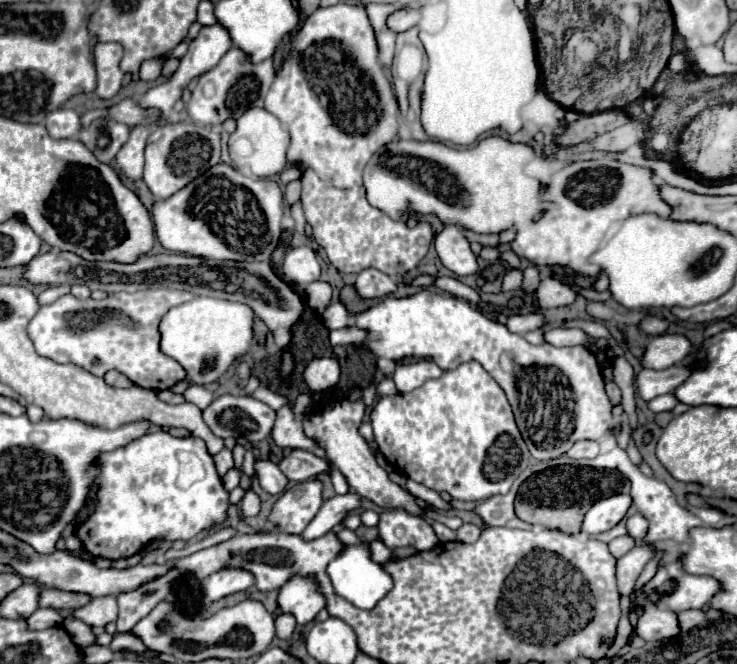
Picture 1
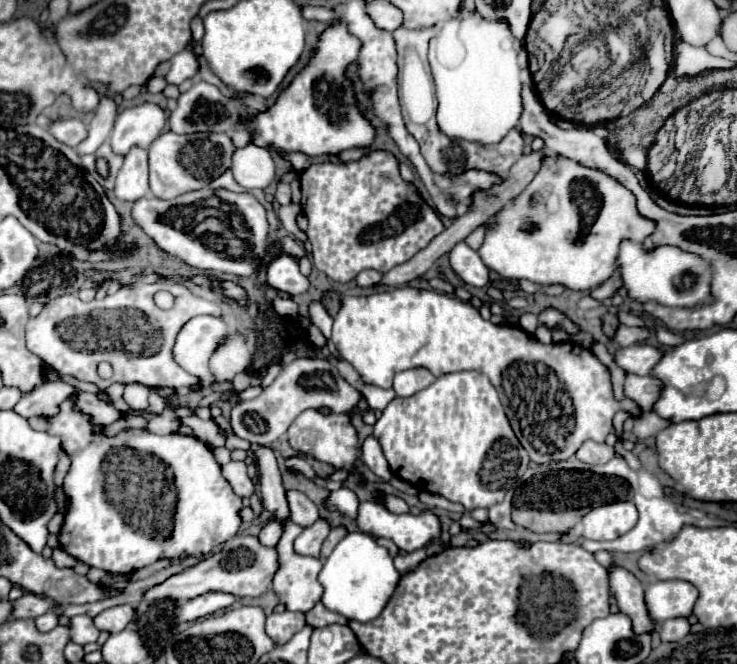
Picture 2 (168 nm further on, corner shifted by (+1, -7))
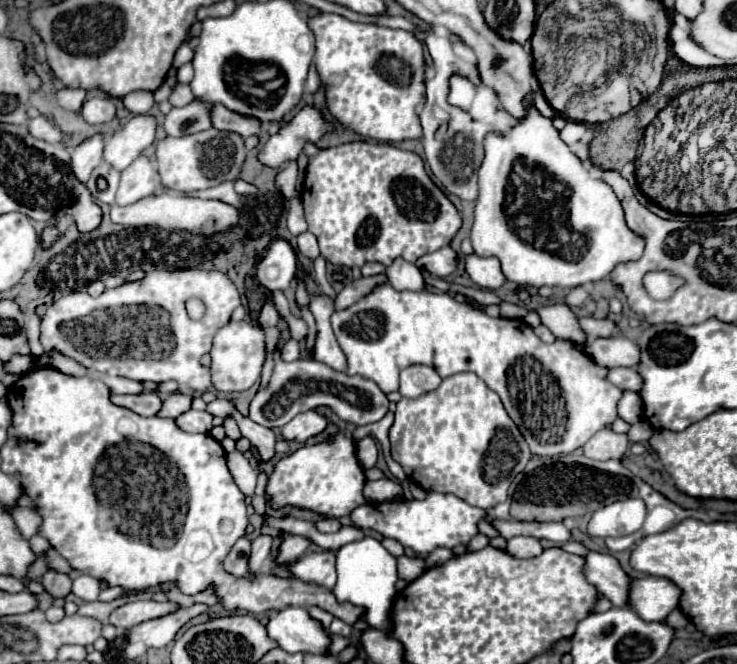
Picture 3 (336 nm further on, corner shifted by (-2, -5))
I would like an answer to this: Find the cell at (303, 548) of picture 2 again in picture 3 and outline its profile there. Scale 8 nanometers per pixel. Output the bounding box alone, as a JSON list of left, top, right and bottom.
[276,535,310,565]

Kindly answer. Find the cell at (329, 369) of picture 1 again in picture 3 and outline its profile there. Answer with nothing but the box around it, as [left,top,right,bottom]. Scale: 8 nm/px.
[250,359,390,429]

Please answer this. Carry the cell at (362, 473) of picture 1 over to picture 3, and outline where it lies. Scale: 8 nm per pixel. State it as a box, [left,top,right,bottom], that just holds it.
[282,411,326,443]

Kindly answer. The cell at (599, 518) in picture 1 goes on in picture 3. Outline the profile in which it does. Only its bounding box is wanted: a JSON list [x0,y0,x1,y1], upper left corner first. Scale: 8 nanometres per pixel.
[588,497,646,537]

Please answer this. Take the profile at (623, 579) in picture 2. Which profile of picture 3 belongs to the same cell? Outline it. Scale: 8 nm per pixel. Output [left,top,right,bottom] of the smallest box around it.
[584,551,630,607]

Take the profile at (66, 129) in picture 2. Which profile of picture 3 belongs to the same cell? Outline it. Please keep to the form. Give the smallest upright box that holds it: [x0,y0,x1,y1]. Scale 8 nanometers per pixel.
[26,115,64,143]

